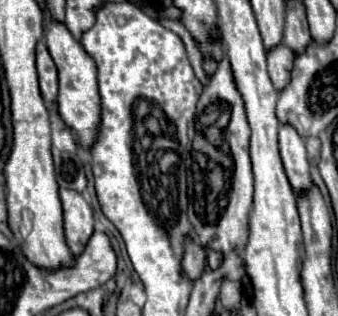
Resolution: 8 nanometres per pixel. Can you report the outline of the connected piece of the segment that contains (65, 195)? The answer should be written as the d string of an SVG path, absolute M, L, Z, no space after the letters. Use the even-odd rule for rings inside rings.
M71 189L59 191L65 215L65 239L75 257L79 257L93 233L93 211L81 193L71 193Z

